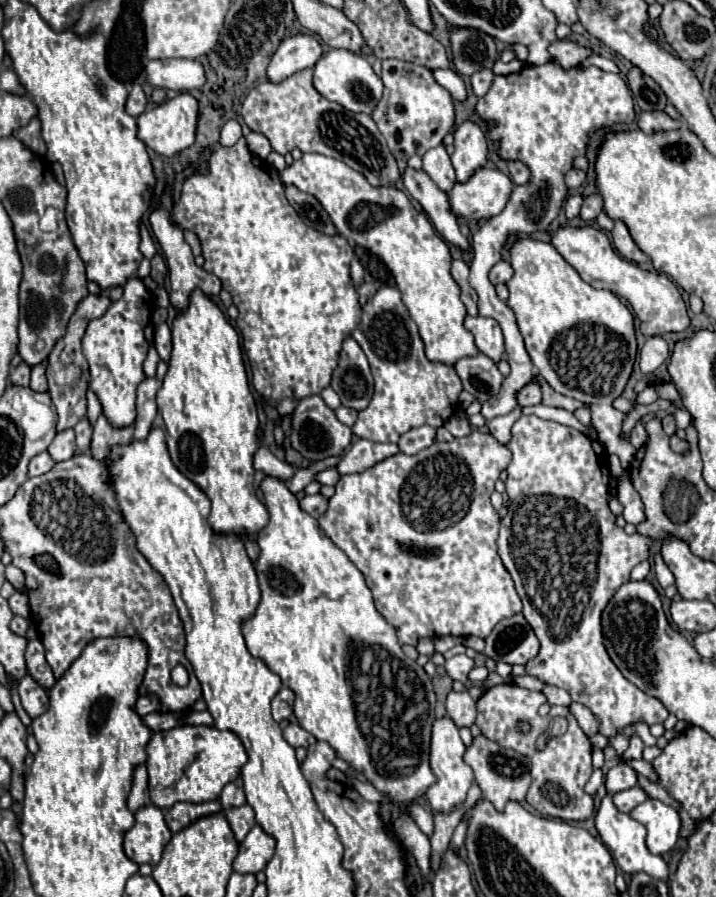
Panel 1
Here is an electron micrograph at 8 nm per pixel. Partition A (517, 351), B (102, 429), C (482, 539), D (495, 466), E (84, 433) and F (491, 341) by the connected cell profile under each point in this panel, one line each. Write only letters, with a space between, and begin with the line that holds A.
A
B
C D
E
F

